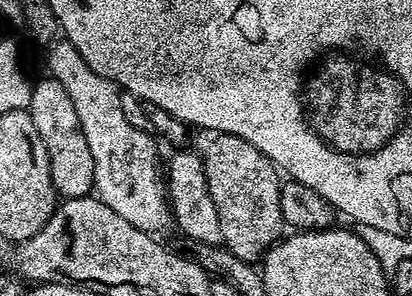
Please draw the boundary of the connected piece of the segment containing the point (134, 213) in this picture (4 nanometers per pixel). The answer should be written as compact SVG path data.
M53 42L46 52L47 74L58 80L62 89L66 89L70 102L74 104L74 113L78 113L86 145L90 145L90 157L94 157L95 194L110 205L118 217L130 221L130 225L138 229L161 233L168 226L171 228L174 223L172 208L166 198L166 179L162 174L160 155L156 152L157 140L149 132L134 129L134 125L122 117L117 84L94 73L94 69L82 61L82 53L78 53L72 43Z

